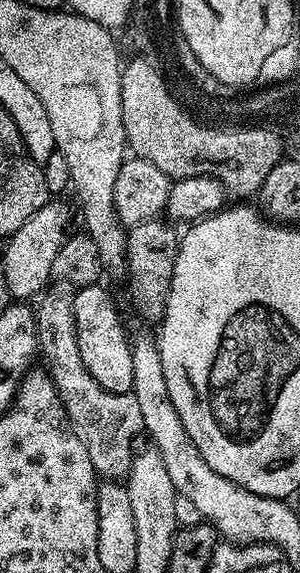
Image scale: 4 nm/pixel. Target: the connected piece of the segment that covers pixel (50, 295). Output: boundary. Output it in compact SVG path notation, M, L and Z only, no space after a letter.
M52 282L40 294L35 309L37 343L74 435L87 447L92 467L103 479L120 480L129 474L137 436L144 432L143 414L131 391L115 393L93 377L82 361L74 303L77 291L70 284Z

